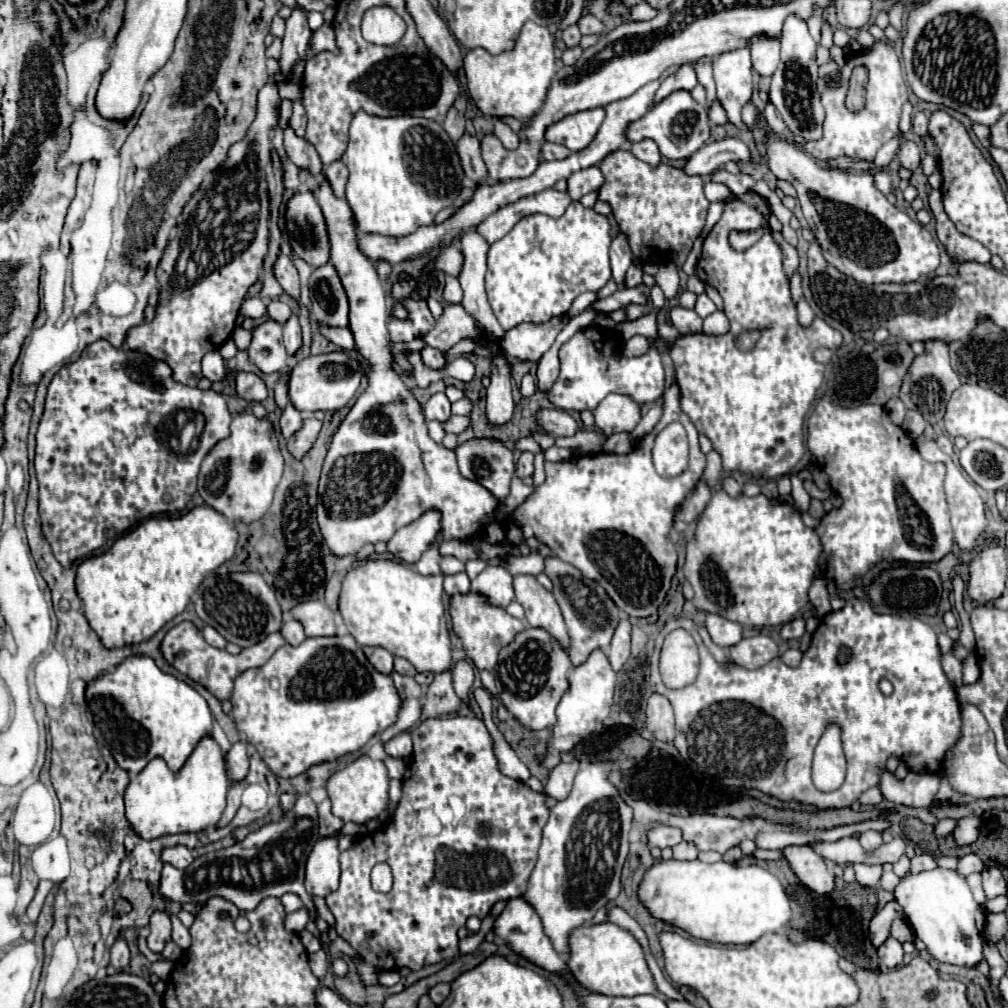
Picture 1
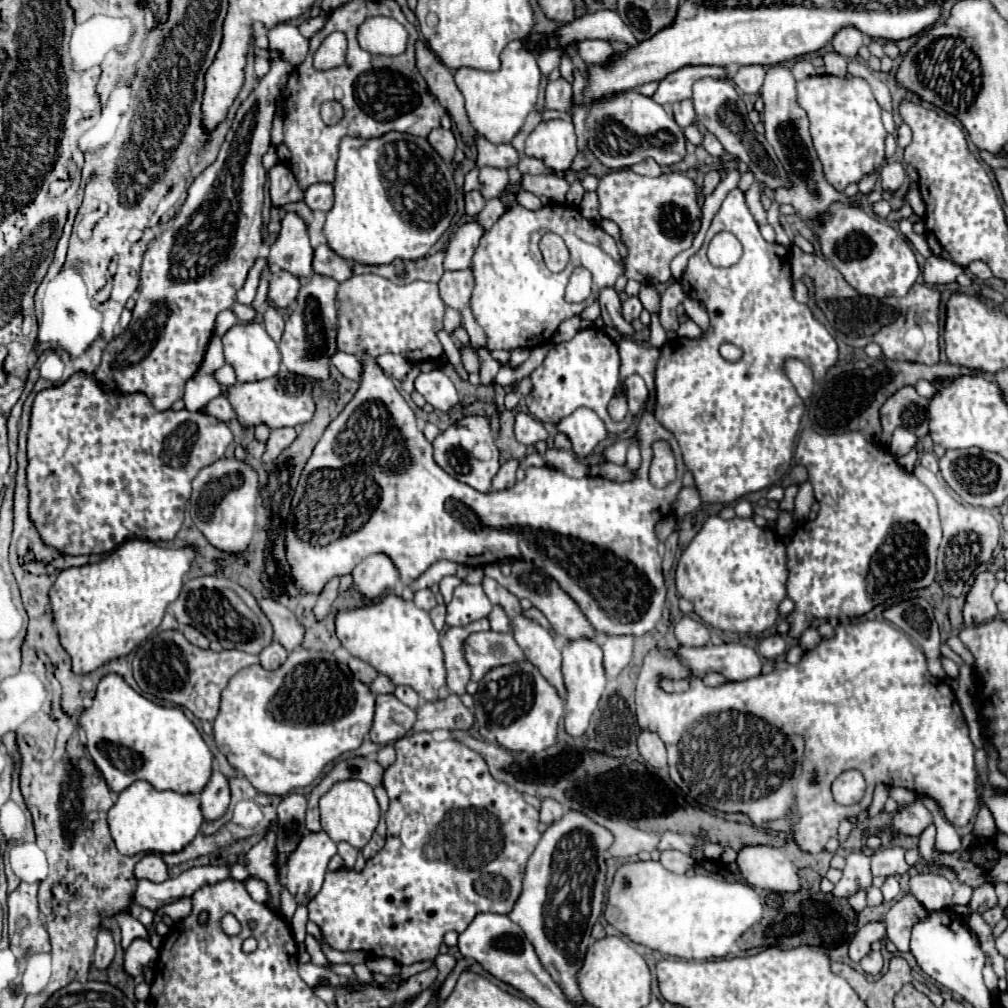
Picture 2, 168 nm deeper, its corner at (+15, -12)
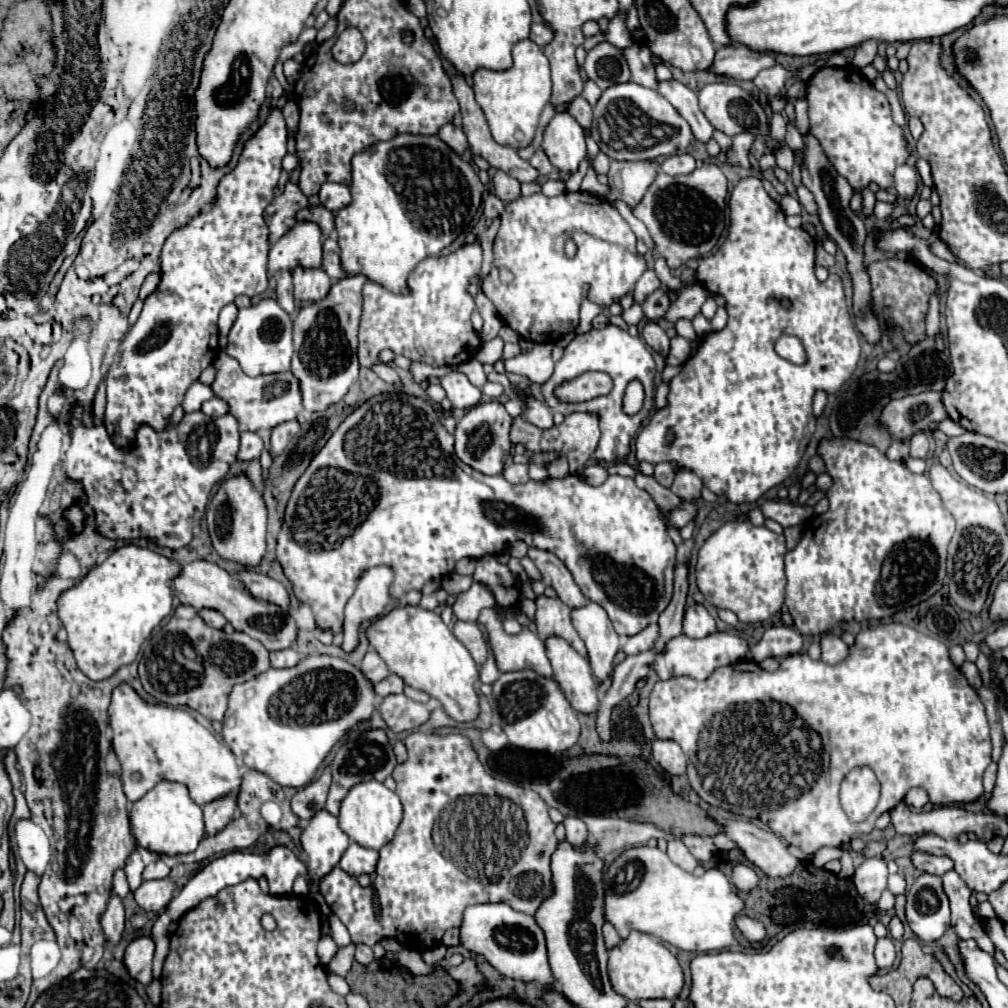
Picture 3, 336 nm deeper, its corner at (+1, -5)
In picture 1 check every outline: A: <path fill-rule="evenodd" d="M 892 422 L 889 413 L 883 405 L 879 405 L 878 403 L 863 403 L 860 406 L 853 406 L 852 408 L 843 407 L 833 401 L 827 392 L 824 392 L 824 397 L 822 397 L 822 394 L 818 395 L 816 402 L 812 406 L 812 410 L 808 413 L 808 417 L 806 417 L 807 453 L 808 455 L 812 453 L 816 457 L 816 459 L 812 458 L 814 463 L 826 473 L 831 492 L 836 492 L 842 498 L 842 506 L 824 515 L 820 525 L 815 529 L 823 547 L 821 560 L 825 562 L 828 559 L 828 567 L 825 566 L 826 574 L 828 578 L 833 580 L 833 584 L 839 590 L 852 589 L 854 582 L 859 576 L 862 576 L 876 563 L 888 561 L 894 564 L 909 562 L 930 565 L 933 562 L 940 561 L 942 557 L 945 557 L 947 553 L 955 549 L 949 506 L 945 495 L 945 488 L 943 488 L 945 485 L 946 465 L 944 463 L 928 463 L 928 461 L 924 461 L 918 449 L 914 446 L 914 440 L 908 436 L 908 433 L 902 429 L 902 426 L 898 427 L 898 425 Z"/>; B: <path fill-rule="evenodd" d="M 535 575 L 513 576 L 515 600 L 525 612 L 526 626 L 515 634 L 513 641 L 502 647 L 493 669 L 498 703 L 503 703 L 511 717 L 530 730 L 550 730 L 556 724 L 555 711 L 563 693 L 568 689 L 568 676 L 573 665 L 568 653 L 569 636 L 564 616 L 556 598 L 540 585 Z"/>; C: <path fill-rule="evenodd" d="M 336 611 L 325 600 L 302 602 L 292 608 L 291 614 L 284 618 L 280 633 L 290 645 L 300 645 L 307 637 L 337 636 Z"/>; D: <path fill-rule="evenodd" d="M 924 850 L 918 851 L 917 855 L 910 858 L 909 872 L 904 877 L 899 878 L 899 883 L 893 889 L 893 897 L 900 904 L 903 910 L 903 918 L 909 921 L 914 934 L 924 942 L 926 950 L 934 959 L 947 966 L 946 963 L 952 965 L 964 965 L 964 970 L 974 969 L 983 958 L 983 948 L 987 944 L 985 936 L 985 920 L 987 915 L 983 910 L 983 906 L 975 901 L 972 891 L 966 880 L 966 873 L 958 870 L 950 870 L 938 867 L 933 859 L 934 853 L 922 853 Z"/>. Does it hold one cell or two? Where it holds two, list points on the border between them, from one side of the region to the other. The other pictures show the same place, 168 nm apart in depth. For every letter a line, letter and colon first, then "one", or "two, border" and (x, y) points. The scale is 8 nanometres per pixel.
A: one
B: two, border (526, 625), (542, 626), (567, 650)
C: two, border (288, 616), (294, 617), (301, 624), (307, 636)
D: two, border (936, 866), (920, 872), (909, 872)

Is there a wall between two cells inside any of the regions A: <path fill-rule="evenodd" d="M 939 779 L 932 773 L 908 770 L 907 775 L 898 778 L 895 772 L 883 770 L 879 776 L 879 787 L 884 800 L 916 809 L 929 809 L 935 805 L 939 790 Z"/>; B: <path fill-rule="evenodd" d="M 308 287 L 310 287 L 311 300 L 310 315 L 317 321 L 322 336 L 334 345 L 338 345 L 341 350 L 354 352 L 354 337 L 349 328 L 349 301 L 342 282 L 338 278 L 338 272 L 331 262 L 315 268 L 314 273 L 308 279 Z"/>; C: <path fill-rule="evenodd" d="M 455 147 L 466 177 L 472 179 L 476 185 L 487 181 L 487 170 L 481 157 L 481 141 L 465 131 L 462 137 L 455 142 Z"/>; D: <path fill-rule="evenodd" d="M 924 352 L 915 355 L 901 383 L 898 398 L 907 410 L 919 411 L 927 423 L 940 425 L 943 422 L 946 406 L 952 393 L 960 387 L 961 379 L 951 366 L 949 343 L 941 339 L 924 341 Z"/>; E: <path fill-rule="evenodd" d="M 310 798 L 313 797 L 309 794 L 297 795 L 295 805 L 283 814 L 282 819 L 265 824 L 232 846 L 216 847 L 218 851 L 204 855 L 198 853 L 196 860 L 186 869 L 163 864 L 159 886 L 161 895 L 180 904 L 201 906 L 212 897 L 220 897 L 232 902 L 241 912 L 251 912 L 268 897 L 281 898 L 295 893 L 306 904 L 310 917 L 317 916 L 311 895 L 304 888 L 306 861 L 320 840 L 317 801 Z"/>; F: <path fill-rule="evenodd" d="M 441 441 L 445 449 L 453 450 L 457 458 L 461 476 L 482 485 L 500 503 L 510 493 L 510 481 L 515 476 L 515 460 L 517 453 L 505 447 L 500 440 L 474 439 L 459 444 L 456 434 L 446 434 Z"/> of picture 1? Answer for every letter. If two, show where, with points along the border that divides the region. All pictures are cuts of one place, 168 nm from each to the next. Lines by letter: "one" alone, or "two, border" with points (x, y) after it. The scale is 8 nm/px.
A: one
B: two, border (318, 324), (333, 326), (348, 327)
C: one
D: one
E: one
F: one

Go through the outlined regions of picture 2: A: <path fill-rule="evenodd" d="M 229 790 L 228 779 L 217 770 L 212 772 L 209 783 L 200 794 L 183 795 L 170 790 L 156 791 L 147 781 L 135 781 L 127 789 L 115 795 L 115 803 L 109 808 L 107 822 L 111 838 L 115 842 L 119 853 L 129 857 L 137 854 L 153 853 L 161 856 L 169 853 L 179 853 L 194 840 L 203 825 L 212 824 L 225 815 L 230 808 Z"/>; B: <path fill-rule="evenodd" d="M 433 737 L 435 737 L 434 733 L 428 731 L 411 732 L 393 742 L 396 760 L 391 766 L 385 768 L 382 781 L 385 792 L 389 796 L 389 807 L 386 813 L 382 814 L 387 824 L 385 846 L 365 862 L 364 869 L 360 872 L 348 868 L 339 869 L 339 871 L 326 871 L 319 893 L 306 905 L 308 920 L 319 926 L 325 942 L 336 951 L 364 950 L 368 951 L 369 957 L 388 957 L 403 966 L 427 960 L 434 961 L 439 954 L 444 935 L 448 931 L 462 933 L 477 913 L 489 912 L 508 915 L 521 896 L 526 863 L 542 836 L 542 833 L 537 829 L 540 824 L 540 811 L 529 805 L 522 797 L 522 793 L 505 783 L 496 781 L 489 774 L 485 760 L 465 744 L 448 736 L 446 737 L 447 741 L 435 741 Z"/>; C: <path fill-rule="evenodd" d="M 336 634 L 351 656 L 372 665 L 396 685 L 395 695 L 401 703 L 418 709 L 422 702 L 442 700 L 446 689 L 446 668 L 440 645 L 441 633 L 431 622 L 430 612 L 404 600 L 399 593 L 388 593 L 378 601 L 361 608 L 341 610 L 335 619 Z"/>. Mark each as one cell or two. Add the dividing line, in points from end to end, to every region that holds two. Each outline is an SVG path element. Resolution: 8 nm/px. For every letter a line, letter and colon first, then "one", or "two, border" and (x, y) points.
A: two, border (198, 794), (198, 803), (204, 824)
B: one
C: two, border (396, 686), (409, 686), (422, 701)

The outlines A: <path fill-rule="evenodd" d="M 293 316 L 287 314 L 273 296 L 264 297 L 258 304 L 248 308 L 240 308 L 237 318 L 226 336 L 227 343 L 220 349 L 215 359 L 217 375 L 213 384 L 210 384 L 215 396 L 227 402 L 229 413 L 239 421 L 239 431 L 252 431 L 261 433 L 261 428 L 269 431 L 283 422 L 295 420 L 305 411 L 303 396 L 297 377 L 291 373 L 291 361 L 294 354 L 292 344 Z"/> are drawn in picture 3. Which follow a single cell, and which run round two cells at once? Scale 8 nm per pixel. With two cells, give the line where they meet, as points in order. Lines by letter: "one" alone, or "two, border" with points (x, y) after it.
A: two, border (220, 353), (229, 354), (247, 374), (252, 376), (289, 371)

